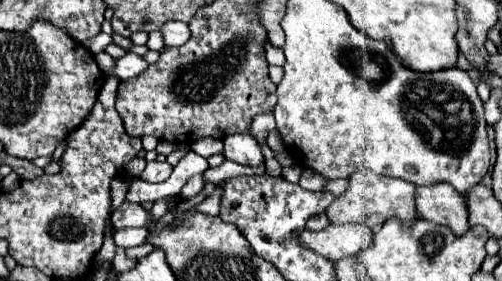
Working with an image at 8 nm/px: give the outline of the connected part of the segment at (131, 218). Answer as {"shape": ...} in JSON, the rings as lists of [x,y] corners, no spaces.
{"shape":[[[124,201],[124,203],[112,213],[112,225],[114,225],[114,229],[146,227],[148,223],[150,223],[150,211],[146,211],[140,203]]]}

